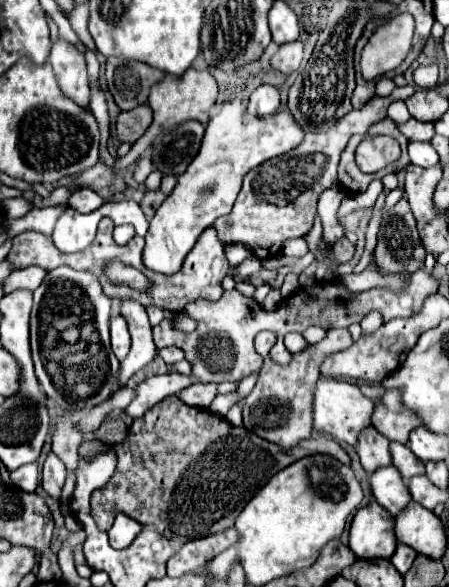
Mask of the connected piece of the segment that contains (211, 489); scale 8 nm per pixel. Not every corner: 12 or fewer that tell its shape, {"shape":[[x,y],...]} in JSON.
{"shape":[[176,395],[112,447],[90,499],[188,543],[234,525],[272,475],[308,455],[282,449]]}

